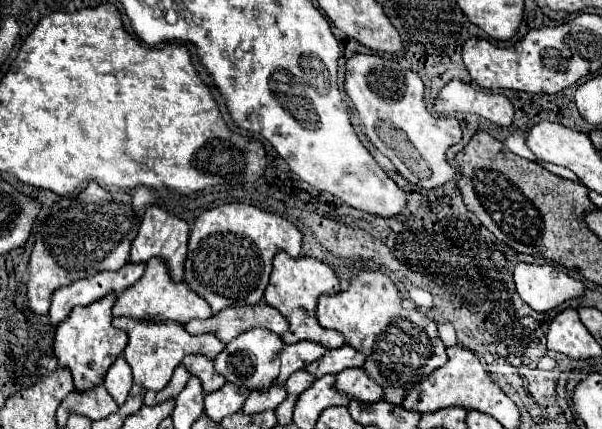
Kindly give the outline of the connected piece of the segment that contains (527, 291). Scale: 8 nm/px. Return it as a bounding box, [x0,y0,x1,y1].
[513,263,585,311]

